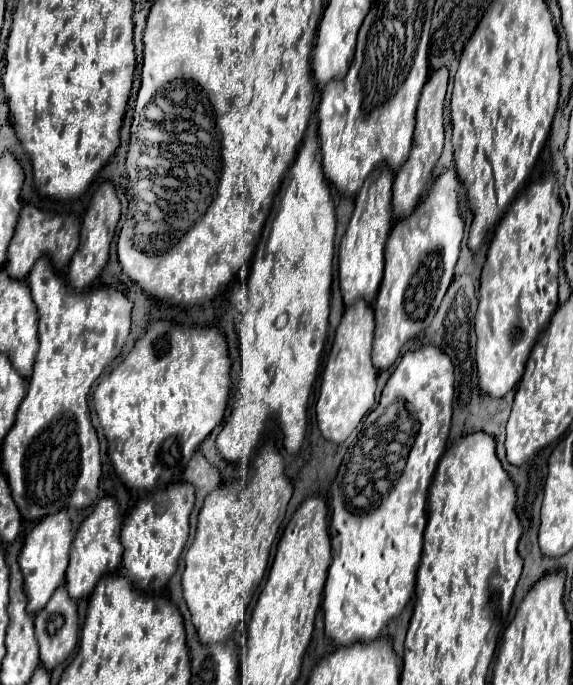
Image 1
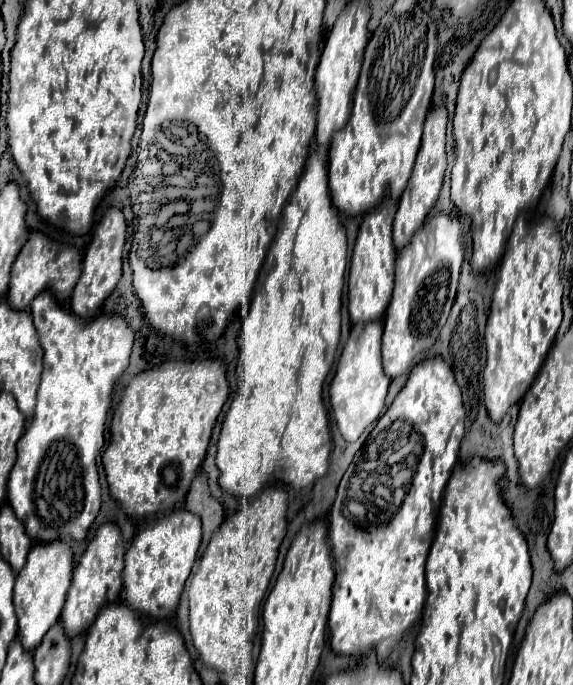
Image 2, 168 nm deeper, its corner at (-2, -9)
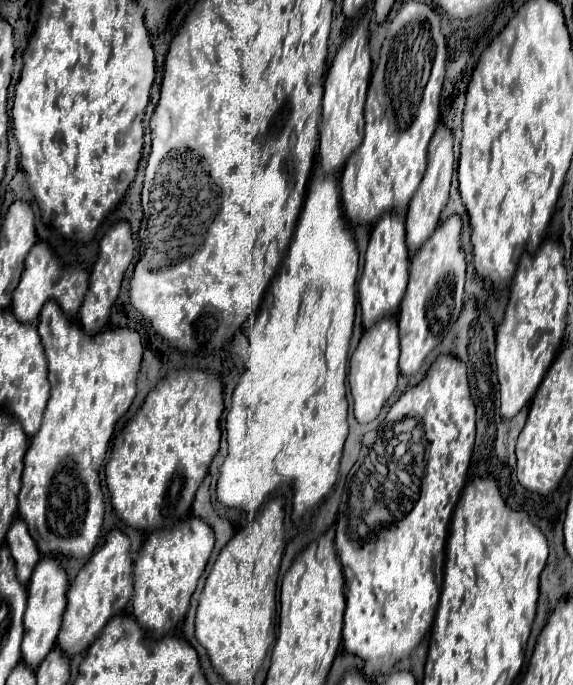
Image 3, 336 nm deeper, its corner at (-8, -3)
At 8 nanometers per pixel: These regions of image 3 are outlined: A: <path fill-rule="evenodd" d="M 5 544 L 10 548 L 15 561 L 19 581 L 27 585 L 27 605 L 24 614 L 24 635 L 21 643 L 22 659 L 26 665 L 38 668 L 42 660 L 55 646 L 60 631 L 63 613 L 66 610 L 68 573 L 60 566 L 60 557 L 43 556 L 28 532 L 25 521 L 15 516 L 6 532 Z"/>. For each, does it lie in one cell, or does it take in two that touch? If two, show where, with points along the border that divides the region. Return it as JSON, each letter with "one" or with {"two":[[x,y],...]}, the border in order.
{"A":{"two":[[42,555],[34,565],[27,584]]}}

